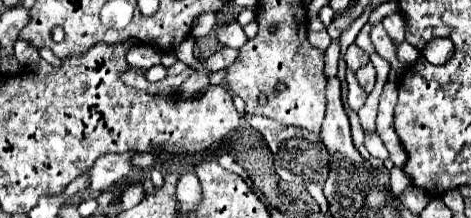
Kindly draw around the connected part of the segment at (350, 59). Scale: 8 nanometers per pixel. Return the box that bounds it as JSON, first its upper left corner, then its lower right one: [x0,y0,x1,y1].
[344,43,368,71]

